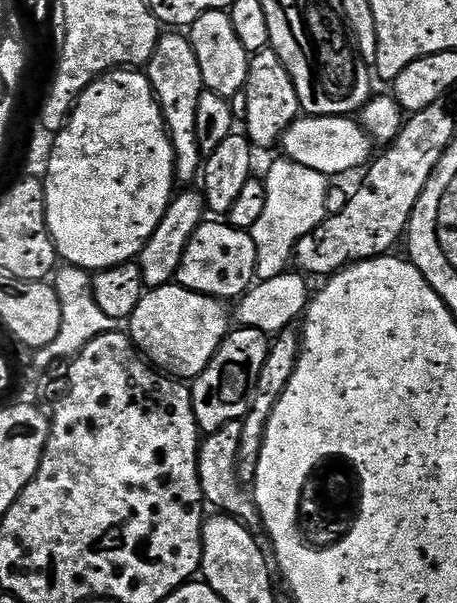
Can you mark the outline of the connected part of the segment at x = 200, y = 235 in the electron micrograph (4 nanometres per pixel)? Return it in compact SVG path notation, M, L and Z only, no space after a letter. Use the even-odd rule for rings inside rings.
M218 218L210 219L201 223L192 234L180 259L176 283L189 292L204 294L214 300L234 302L245 296L255 283L258 274L256 242L252 242L247 229L234 228L229 222L222 221L221 224Z

